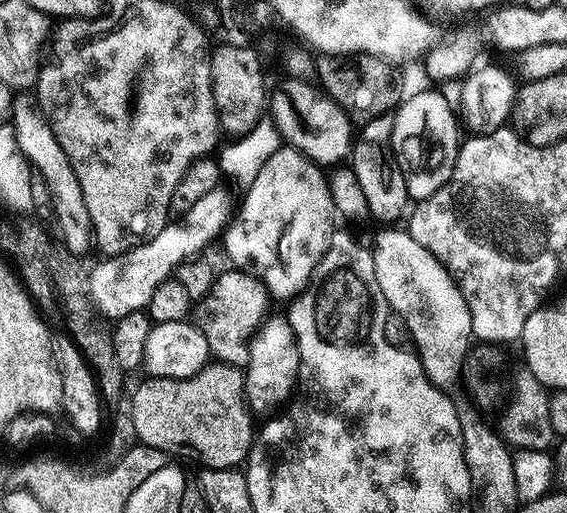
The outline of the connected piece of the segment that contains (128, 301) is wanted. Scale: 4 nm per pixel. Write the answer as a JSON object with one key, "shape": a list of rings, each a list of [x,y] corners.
{"shape":[[[215,186],[173,223],[168,222],[150,240],[133,249],[104,257],[104,262],[97,263],[95,267],[92,265],[87,279],[95,309],[108,320],[142,311],[152,298],[157,285],[170,277],[180,263],[200,255],[203,248],[222,235],[230,223],[234,208],[235,202],[232,202],[231,194],[225,186]]]}

